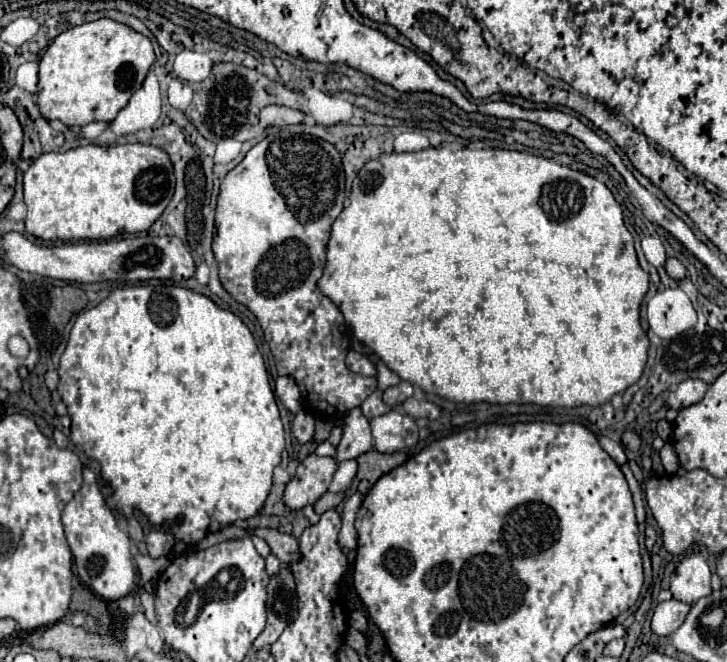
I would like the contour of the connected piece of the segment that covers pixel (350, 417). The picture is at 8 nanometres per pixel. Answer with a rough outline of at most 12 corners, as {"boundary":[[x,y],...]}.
{"boundary":[[361,408],[345,416],[337,460],[357,460],[373,448]]}

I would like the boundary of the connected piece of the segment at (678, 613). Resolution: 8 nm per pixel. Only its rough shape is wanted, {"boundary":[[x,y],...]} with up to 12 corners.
{"boundary":[[659,602],[651,618],[657,636],[671,636],[683,624],[689,604]]}

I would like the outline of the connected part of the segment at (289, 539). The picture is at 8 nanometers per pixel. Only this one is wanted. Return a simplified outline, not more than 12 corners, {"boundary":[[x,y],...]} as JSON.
{"boundary":[[253,528],[249,536],[263,538],[283,564],[299,560],[299,542],[291,534]]}

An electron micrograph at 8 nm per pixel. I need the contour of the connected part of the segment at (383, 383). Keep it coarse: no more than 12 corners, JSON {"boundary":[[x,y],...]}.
{"boundary":[[383,363],[377,364],[379,390],[395,386],[401,378]]}

